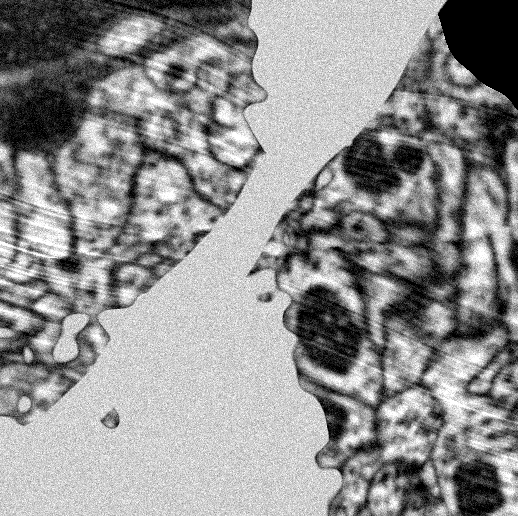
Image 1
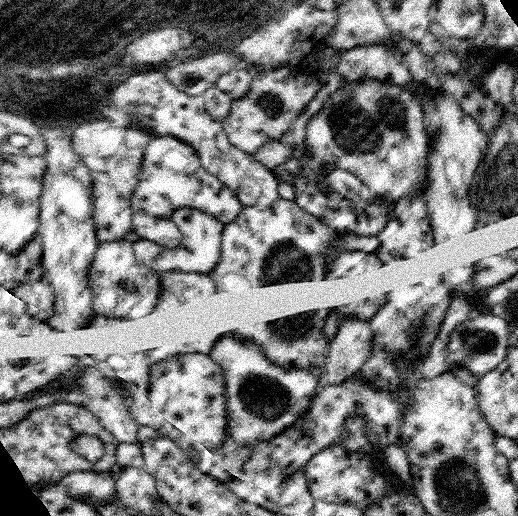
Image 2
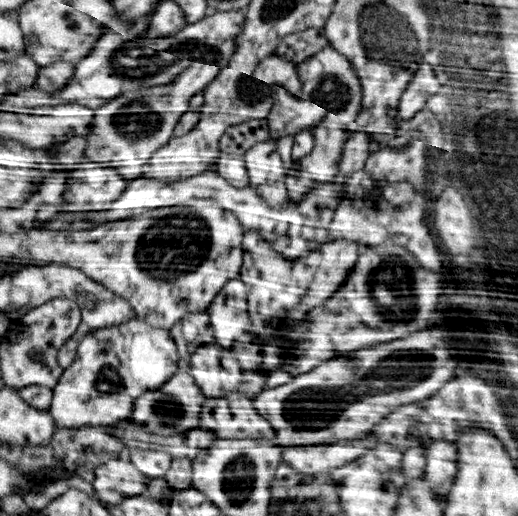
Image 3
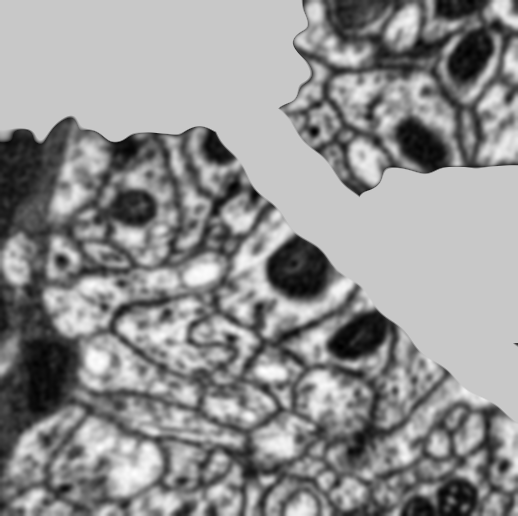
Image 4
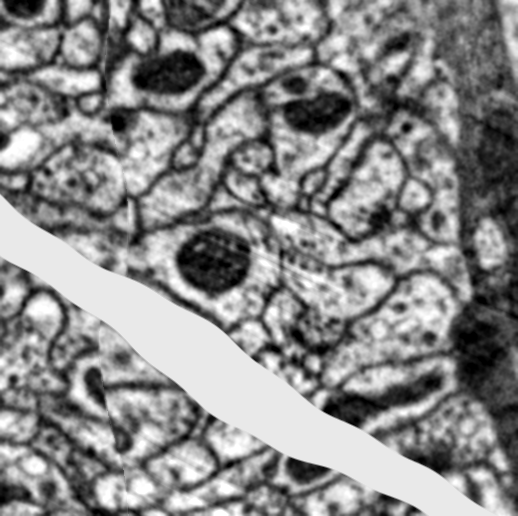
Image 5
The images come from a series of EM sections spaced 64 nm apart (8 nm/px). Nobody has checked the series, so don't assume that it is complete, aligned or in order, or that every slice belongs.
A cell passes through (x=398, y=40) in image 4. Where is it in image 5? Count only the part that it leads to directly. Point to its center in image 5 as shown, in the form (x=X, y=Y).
(x=141, y=36)

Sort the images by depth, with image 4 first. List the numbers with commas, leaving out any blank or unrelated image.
4, 2, 1, 5, 3

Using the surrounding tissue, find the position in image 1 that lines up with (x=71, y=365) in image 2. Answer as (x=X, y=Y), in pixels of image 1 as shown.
(x=40, y=327)

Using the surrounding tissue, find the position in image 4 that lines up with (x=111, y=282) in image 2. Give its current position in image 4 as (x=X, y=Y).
(x=236, y=408)

